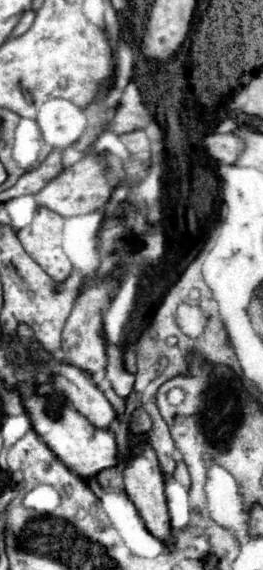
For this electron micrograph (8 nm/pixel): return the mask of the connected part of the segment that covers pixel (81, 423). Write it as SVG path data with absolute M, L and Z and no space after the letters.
M32 395L24 401L24 407L32 419L34 431L44 439L44 443L50 447L50 451L76 475L80 477L84 483L92 481L98 477L98 473L102 473L104 469L116 467L118 465L118 445L114 439L112 431L102 431L90 425L90 421L76 413L76 409L72 409L70 405L64 405L60 419L50 419L44 411L44 397L40 395Z

